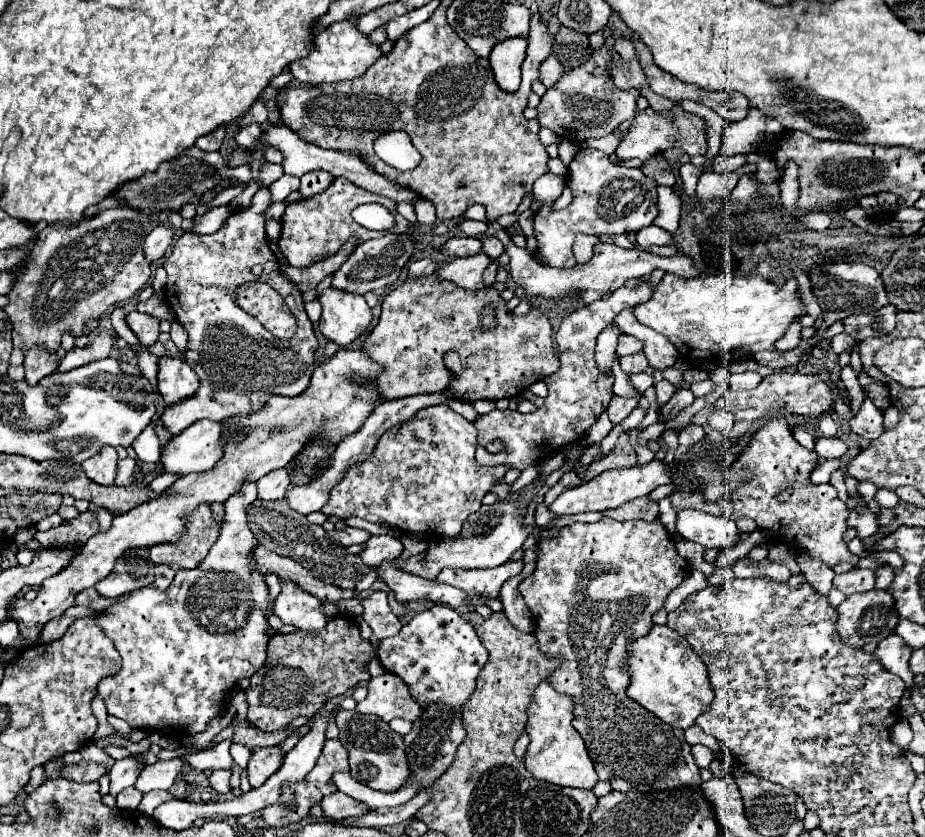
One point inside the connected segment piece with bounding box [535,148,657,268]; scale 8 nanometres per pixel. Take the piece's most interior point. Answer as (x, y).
(607, 198)

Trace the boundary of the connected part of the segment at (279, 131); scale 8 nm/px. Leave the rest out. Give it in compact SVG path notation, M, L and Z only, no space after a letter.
M271 126L269 130L263 132L261 140L263 144L267 146L275 146L283 152L285 160L283 160L283 168L285 168L285 174L293 174L293 176L303 176L305 172L311 172L311 170L327 170L335 176L345 176L347 180L351 180L353 184L369 190L369 192L375 192L375 194L381 194L381 196L387 196L395 202L401 202L401 200L407 200L407 202L415 202L419 196L417 192L411 192L411 188L405 188L405 186L399 186L399 184L393 184L389 182L387 178L383 178L381 174L377 174L375 170L371 170L371 166L367 166L359 154L347 154L347 152L337 152L337 150L325 150L325 148L319 148L311 142L305 142L301 140L295 132L291 132L291 128L287 126Z

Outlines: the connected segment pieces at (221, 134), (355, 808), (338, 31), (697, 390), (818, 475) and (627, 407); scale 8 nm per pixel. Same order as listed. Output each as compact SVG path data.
M219 126L215 132L211 132L211 136L203 136L203 138L197 138L195 146L199 150L205 150L205 152L215 152L221 148L223 144L223 138L225 138L225 128Z
M335 790L331 796L325 796L321 800L321 808L323 808L323 816L327 820L341 820L347 816L361 816L363 812L369 810L367 804L353 800L351 796Z
M339 22L319 32L313 38L313 48L309 50L309 54L305 58L291 62L289 68L291 74L305 84L339 82L339 80L351 80L355 76L361 76L379 56L381 56L379 46L371 44L367 36L355 28L355 22Z
M711 380L691 384L691 392L695 394L695 398L705 398L705 396L709 396L713 390L715 390L715 384L713 384Z
M835 458L835 460L825 460L819 468L815 468L815 470L813 470L813 474L811 474L811 482L813 482L813 484L829 482L831 474L833 474L833 472L837 472L837 470L841 470L843 466L845 466L845 464L843 464L839 458Z
M613 396L611 402L609 402L609 420L613 426L621 424L633 408L637 408L637 402L639 398L619 398L619 396Z

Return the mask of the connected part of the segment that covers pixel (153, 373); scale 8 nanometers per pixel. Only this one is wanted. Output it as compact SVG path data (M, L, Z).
M139 348L139 370L143 376L149 378L153 388L157 388L157 362L159 358L149 354L147 348Z

